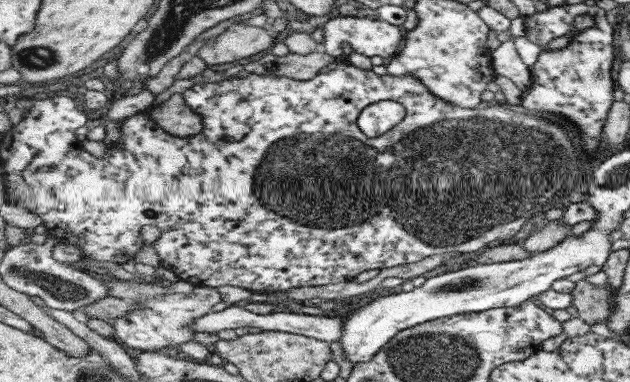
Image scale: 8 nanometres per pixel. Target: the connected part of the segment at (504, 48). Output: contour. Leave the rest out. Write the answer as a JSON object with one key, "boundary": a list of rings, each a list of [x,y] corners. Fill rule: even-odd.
{"boundary":[[[508,39],[492,52],[492,65],[495,74],[511,80],[522,91],[530,84],[529,67],[520,61],[512,40]]]}

